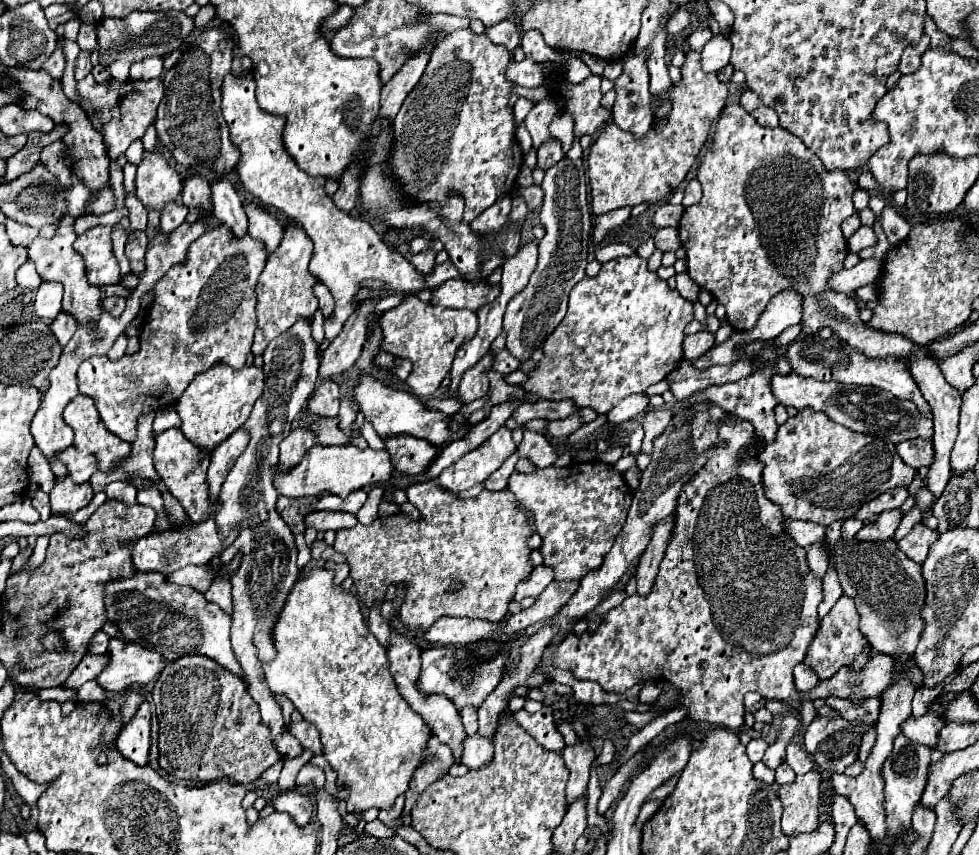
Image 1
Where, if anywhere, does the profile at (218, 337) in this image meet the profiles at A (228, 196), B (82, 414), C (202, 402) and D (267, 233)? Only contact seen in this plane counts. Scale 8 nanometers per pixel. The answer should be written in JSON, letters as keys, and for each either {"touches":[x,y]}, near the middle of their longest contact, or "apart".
{"A":{"touches":[230,230]},"B":{"touches":[102,420]},"C":{"touches":[204,371]},"D":{"touches":[258,240]}}

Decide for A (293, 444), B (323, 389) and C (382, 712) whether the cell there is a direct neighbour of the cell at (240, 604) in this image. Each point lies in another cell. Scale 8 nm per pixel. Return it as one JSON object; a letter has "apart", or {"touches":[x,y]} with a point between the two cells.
{"A":{"touches":[279,447]},"B":{"touches":[311,393]},"C":{"touches":[272,638]}}

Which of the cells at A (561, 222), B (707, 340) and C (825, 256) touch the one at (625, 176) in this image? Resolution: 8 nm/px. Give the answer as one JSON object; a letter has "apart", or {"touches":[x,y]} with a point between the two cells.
{"A":{"touches":[586,173]},"B":"apart","C":{"touches":[710,134]}}

